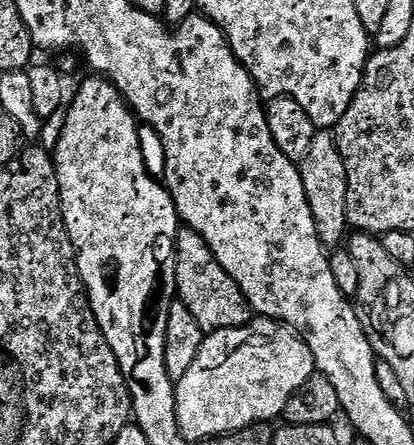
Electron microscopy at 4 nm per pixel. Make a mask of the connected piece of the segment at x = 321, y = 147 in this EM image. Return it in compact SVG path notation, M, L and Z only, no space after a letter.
M316 130L313 145L309 145L309 153L305 153L305 157L302 163L298 164L298 168L301 173L301 181L305 185L305 197L309 201L311 216L317 225L319 240L323 242L324 248L338 248L344 242L349 231L347 174L345 173L345 161L341 157L341 149L330 130Z

